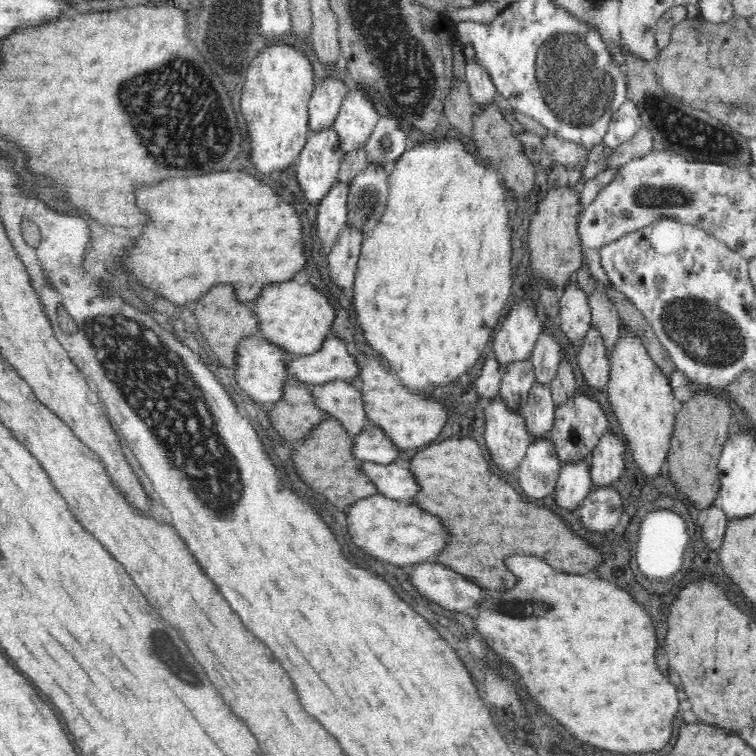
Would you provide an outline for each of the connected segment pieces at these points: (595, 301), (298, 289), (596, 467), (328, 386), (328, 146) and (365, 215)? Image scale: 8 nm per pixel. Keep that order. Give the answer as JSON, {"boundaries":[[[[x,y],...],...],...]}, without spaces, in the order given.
{"boundaries":[[[[594,291],[588,296],[591,310],[591,327],[602,337],[602,345],[606,347],[606,356],[610,358],[614,345],[618,340],[618,311],[612,301],[603,292]]],[[[293,278],[284,282],[264,284],[248,308],[256,320],[254,334],[278,346],[291,356],[312,354],[331,334],[335,309],[311,283],[298,283]]],[[[607,432],[600,437],[588,459],[593,489],[613,488],[624,470],[626,451],[624,440],[618,435]]],[[[332,381],[310,386],[314,405],[324,411],[327,418],[340,422],[349,435],[356,435],[364,424],[370,423],[362,407],[362,395],[354,383]]],[[[332,127],[319,133],[308,134],[306,145],[296,158],[296,180],[308,198],[308,204],[316,206],[337,181],[339,168],[345,153],[339,150],[338,135]]],[[[369,164],[349,184],[346,224],[362,234],[374,228],[386,208],[388,171],[388,168]]]]}

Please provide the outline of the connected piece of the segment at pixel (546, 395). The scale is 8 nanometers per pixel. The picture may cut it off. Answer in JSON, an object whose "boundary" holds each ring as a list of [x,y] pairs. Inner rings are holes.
{"boundary":[[[535,382],[532,385],[526,406],[517,412],[522,415],[531,442],[548,438],[550,430],[553,428],[556,409],[552,395],[550,395],[549,385]]]}

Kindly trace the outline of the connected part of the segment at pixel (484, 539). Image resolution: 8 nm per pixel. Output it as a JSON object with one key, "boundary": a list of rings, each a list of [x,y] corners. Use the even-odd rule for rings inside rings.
{"boundary":[[[468,438],[446,439],[442,442],[432,442],[424,447],[424,450],[416,452],[410,460],[410,469],[414,481],[419,490],[413,497],[412,504],[432,514],[448,530],[450,540],[446,540],[445,548],[434,555],[433,561],[440,565],[464,575],[468,581],[480,586],[483,590],[502,591],[514,586],[516,577],[508,573],[504,567],[504,558],[512,554],[526,554],[526,542],[528,542],[528,554],[526,556],[538,556],[552,566],[552,568],[566,574],[584,575],[590,570],[596,569],[603,562],[602,554],[593,544],[576,535],[568,526],[568,523],[553,513],[549,508],[536,506],[532,502],[526,502],[524,498],[512,486],[510,480],[495,474],[490,467],[490,462],[482,453],[478,443]]]}

